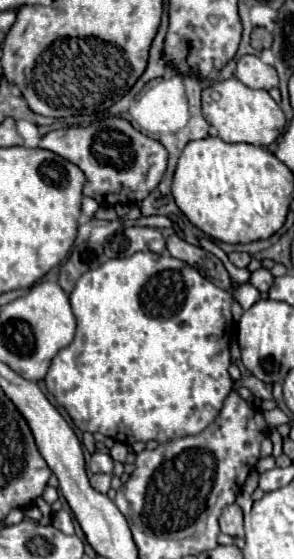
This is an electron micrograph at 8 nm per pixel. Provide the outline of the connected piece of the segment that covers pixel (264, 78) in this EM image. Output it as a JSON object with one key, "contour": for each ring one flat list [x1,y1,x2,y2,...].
{"contour":[[242,56,238,60,236,68,236,78,246,84,248,88,262,88,270,90,278,86,278,74,272,66,262,64,258,56]]}

